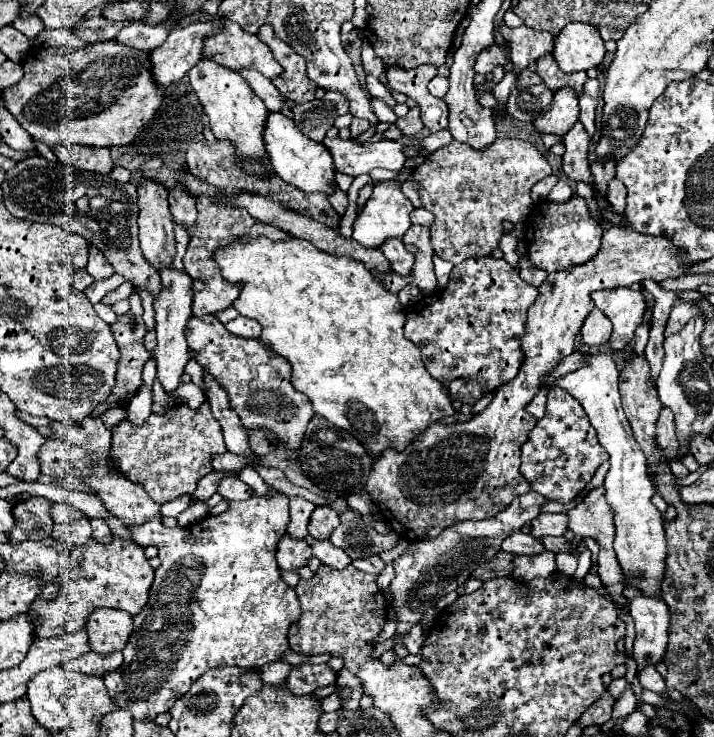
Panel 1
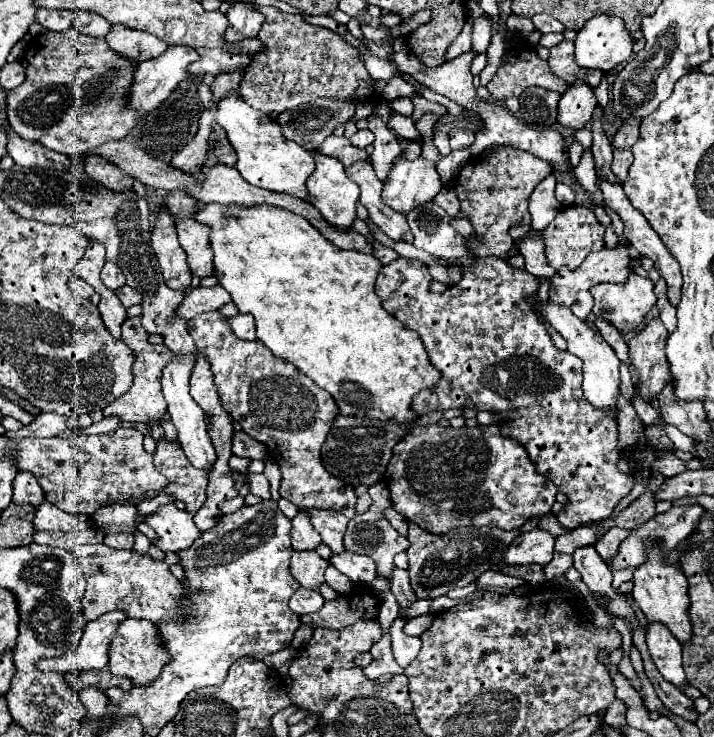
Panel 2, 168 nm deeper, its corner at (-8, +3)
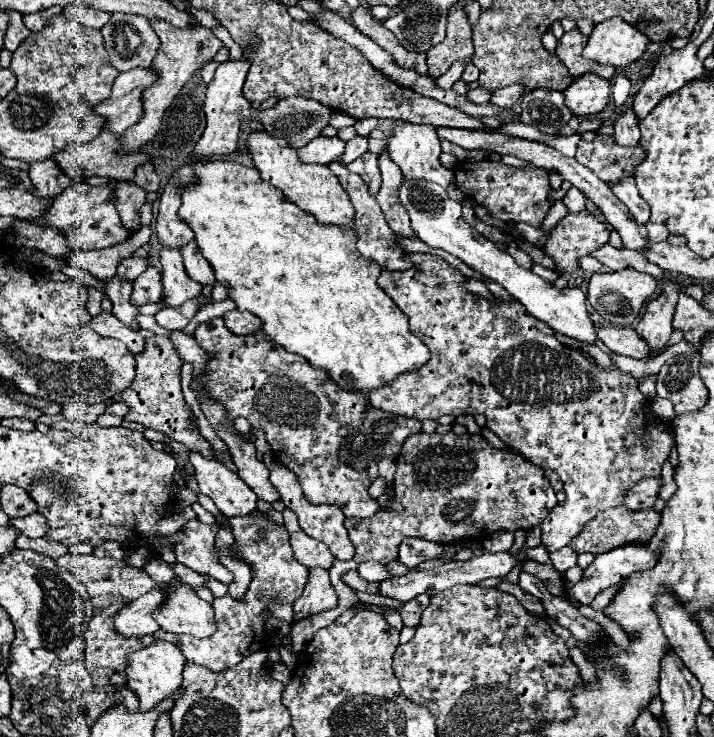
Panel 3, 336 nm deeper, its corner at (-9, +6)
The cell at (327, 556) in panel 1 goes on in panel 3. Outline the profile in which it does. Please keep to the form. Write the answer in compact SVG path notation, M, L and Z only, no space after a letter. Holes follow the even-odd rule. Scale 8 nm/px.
M364 561L358 565L358 575L366 581L376 581L380 583L382 579L388 579L388 573L384 573L384 565L376 563L376 561Z

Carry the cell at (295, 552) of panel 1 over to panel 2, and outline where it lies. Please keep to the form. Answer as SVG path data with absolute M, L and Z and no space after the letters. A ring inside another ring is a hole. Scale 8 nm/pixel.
M293 552L291 574L307 590L319 590L325 584L325 568L329 564L317 552Z

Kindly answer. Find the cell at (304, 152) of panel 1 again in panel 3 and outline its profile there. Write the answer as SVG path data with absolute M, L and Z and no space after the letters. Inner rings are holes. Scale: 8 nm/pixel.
M332 161L328 163L328 169L338 177L340 185L344 187L344 191L348 193L350 201L352 201L352 207L354 207L354 219L352 219L352 231L356 235L356 247L358 251L372 259L374 263L378 263L384 271L402 271L402 269L408 269L408 263L402 261L402 255L404 255L404 249L398 245L398 241L394 239L394 231L388 227L388 223L384 221L384 215L382 215L382 209L380 205L376 203L374 197L370 197L364 181L360 179L360 175L356 173L350 173L342 163L338 161Z

